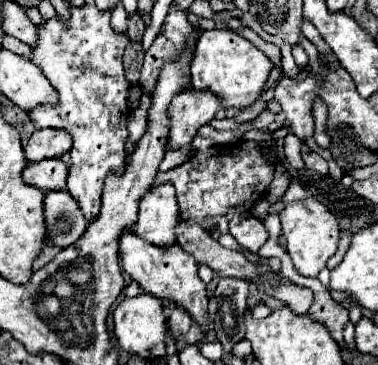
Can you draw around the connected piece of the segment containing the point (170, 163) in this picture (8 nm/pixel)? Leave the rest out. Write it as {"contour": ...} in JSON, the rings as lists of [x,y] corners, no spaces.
{"contour":[[[185,146],[185,148],[177,148],[177,150],[167,150],[163,162],[161,162],[161,170],[169,170],[169,168],[175,168],[183,162],[187,162],[187,158],[193,154],[193,148],[191,146]]]}

